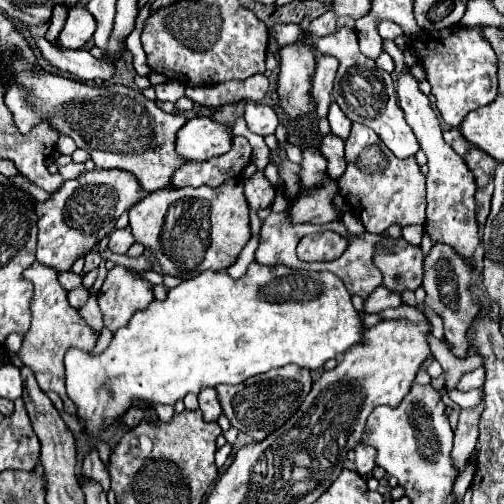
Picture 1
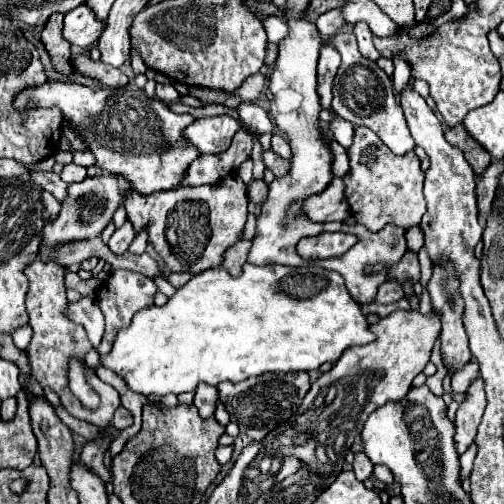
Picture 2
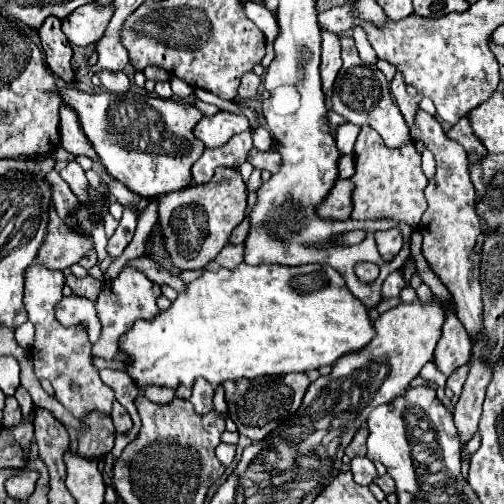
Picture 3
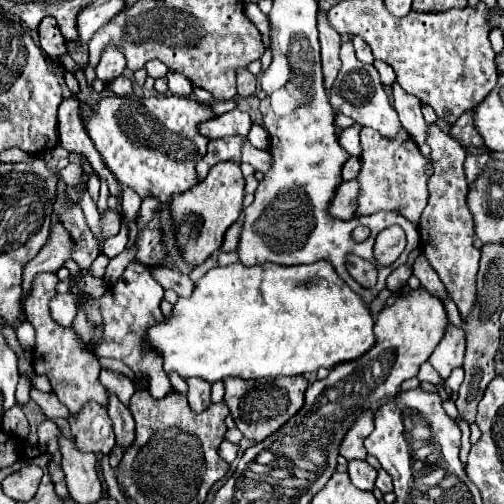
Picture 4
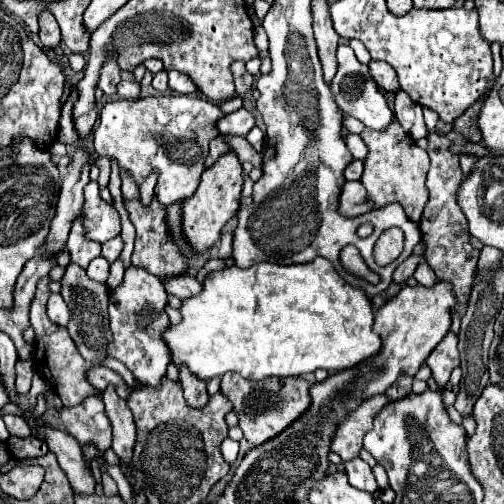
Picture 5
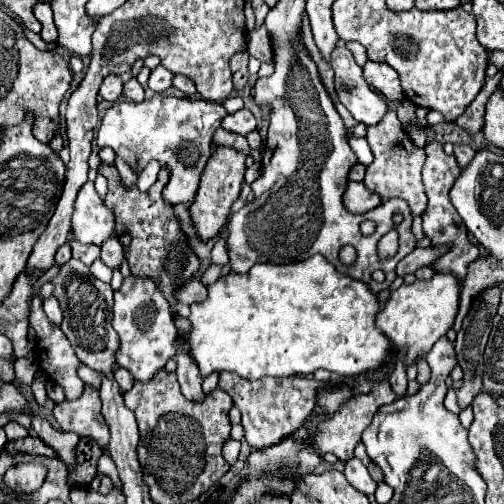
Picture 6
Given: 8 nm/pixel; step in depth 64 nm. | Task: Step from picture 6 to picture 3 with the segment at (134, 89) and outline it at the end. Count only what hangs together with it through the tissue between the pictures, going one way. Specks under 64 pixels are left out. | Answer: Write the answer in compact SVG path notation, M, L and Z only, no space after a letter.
M104 70L104 72L96 72L96 76L100 78L102 86L106 90L110 90L110 92L126 92L128 86L130 86L130 80L126 78L124 72L108 72L108 70Z

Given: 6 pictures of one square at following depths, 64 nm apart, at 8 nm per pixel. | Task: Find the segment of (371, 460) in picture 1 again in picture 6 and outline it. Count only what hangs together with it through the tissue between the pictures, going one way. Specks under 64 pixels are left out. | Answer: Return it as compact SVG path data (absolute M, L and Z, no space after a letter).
M352 458L352 460L346 462L344 474L346 474L348 482L350 482L356 490L360 490L360 492L364 492L364 494L368 494L368 496L376 492L376 486L378 486L378 484L372 480L368 468L366 468L358 458Z

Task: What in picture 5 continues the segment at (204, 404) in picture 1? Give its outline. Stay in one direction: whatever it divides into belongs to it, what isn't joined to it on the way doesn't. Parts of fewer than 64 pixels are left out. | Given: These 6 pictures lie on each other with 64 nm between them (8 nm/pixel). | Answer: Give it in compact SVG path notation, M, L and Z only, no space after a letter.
M182 368L180 370L180 384L182 384L184 398L190 408L204 408L204 404L208 404L210 396L206 390L206 380L200 380L194 374L190 374L186 368Z

